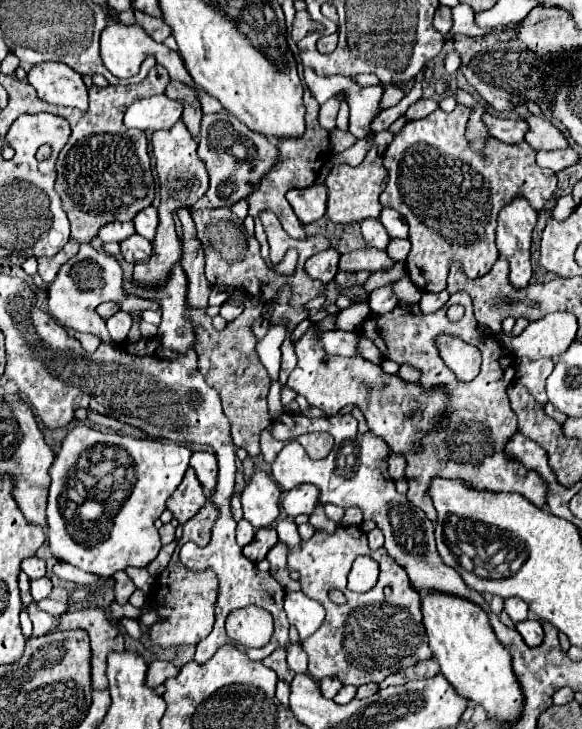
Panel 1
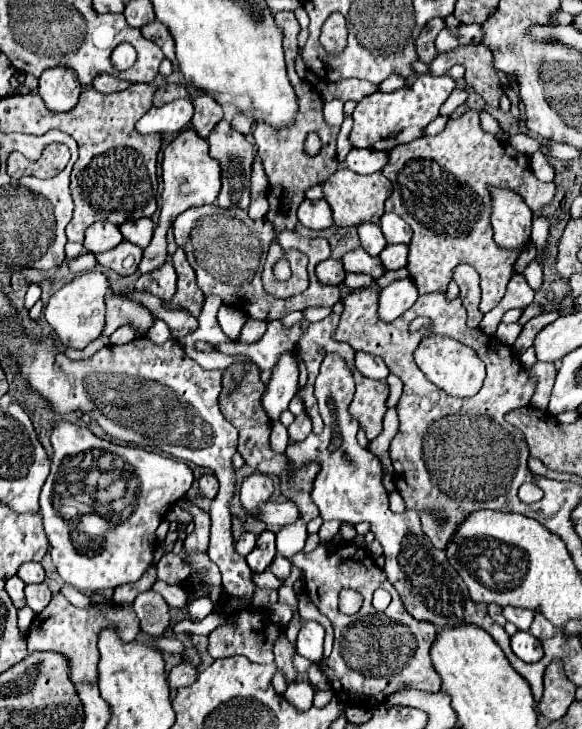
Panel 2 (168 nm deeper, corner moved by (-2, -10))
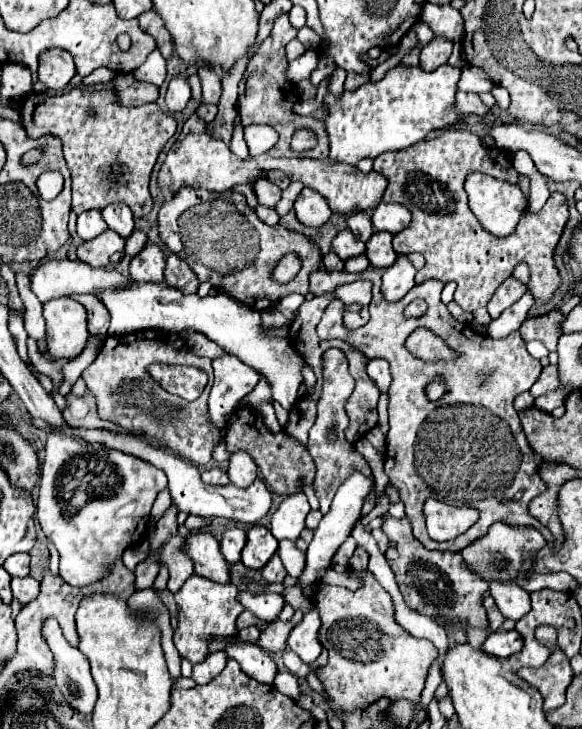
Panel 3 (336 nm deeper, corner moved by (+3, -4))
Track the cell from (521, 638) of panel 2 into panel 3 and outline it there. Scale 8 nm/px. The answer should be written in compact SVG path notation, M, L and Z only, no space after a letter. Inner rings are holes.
M497 630L497 632L489 634L489 638L487 638L485 644L483 644L483 650L485 650L487 654L497 656L497 658L507 658L507 656L511 656L511 654L521 652L523 646L525 646L523 636L521 636L517 630L509 630L509 632Z

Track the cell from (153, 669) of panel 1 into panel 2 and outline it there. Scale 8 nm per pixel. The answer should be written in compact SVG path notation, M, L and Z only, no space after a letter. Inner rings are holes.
M182 662L182 664L178 664L178 666L170 672L168 684L170 684L172 688L182 688L182 686L194 684L194 678L198 678L196 666L190 664L190 662Z

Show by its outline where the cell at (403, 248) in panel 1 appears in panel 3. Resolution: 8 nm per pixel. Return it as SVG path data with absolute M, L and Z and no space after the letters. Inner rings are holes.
M375 232L373 238L369 238L365 256L369 258L371 266L375 266L375 268L393 266L393 262L397 260L397 254L391 246L391 240L393 240L393 234L389 234L389 232Z

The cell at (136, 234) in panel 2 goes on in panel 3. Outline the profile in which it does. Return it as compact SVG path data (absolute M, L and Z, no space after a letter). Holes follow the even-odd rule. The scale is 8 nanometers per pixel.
M109 204L101 214L103 214L103 220L107 222L107 226L111 230L115 230L117 234L121 234L123 238L129 238L131 232L135 230L133 212L125 204Z

